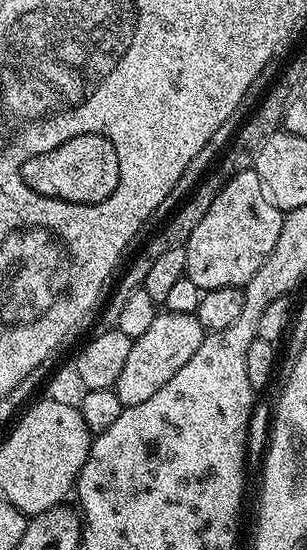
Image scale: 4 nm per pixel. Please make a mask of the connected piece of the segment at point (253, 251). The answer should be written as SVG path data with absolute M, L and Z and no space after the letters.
M255 171L234 173L232 180L204 207L204 217L197 223L185 245L187 277L201 289L237 286L243 288L257 274L261 262L281 234L284 213L267 197L261 178Z

